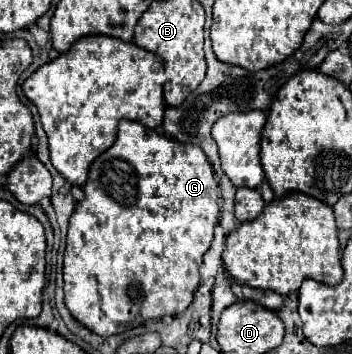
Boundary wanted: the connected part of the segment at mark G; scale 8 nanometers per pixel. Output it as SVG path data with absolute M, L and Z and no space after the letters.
M121 119L115 143L103 151L89 169L87 183L83 185L83 201L77 203L71 219L69 219L69 233L67 233L67 249L63 261L63 281L65 281L65 305L69 307L71 315L85 327L89 327L97 335L115 335L127 329L137 327L145 319L159 319L161 315L177 315L183 313L189 303L193 301L193 293L199 287L199 267L203 263L203 255L213 241L213 229L219 221L219 201L217 201L217 181L201 147L193 147L189 143L177 143L157 131L141 125L139 121Z

